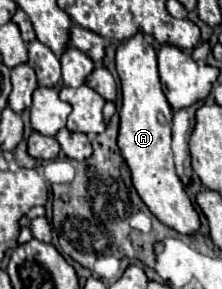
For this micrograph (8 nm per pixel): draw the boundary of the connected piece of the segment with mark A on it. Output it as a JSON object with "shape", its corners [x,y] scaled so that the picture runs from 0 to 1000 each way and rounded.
{"shape":[[[635,114],[527,163],[527,253],[545,273],[545,322],[554,322],[527,502],[545,516],[545,543],[563,550],[590,592],[599,640],[644,702],[671,716],[671,730],[743,785],[788,792],[815,813],[878,813],[905,785],[905,758],[878,723],[878,702],[851,689],[815,619],[797,612],[779,557],[779,516],[770,516],[779,377],[725,308],[698,170],[644,149]]]}

